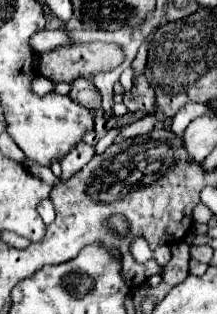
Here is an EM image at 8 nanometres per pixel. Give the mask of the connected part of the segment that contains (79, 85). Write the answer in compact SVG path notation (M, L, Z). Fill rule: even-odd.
M78 76L70 82L72 90L70 90L70 98L74 102L78 102L80 106L88 108L88 110L100 110L102 108L102 96L96 90L96 86L92 84L92 80L88 76Z

